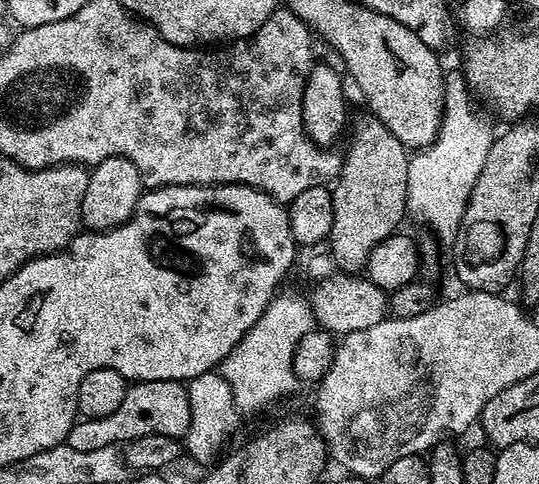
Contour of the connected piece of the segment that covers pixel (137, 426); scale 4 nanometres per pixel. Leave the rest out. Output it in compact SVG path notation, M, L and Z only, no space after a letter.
M139 380L131 383L116 414L108 414L108 418L79 419L66 436L65 444L72 446L72 450L100 450L104 446L122 446L145 435L185 437L192 418L192 406L186 390L187 385L180 380Z

